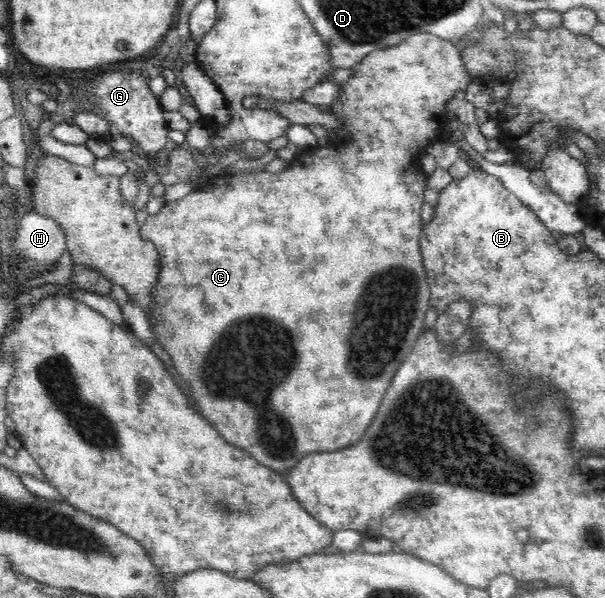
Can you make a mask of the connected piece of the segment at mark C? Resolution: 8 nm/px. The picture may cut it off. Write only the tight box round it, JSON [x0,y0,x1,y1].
[140,32,472,473]

